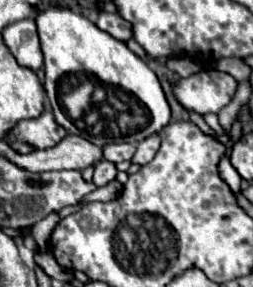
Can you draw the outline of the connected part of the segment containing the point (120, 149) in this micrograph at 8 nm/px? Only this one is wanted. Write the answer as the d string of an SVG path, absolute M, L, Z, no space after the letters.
M112 143L112 145L104 145L102 147L102 155L106 161L112 163L120 163L120 161L130 161L132 155L136 151L134 143Z

